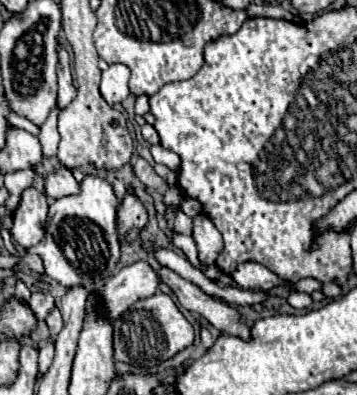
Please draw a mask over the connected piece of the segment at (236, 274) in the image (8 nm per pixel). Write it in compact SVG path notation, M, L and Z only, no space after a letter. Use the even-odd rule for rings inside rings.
M244 262L240 264L234 272L230 272L230 278L234 280L234 284L242 290L262 290L268 292L276 286L292 286L292 282L278 278L272 270L268 270L266 266L258 266L256 262Z

